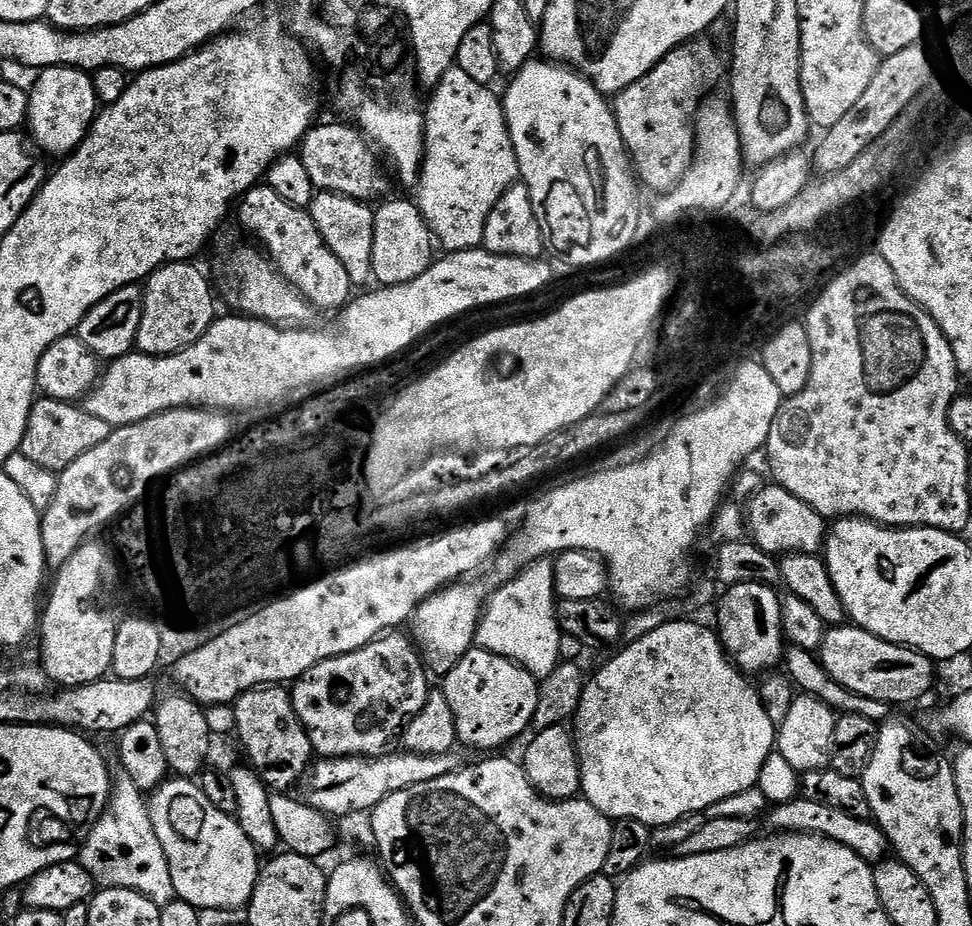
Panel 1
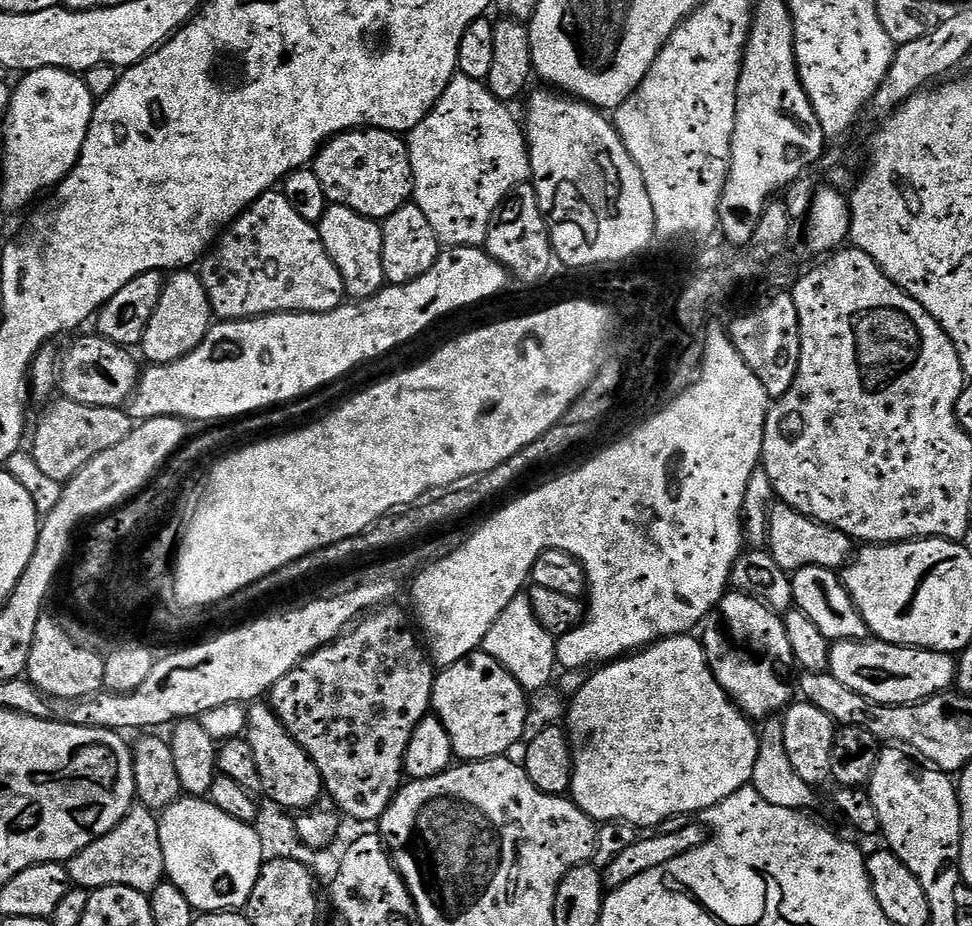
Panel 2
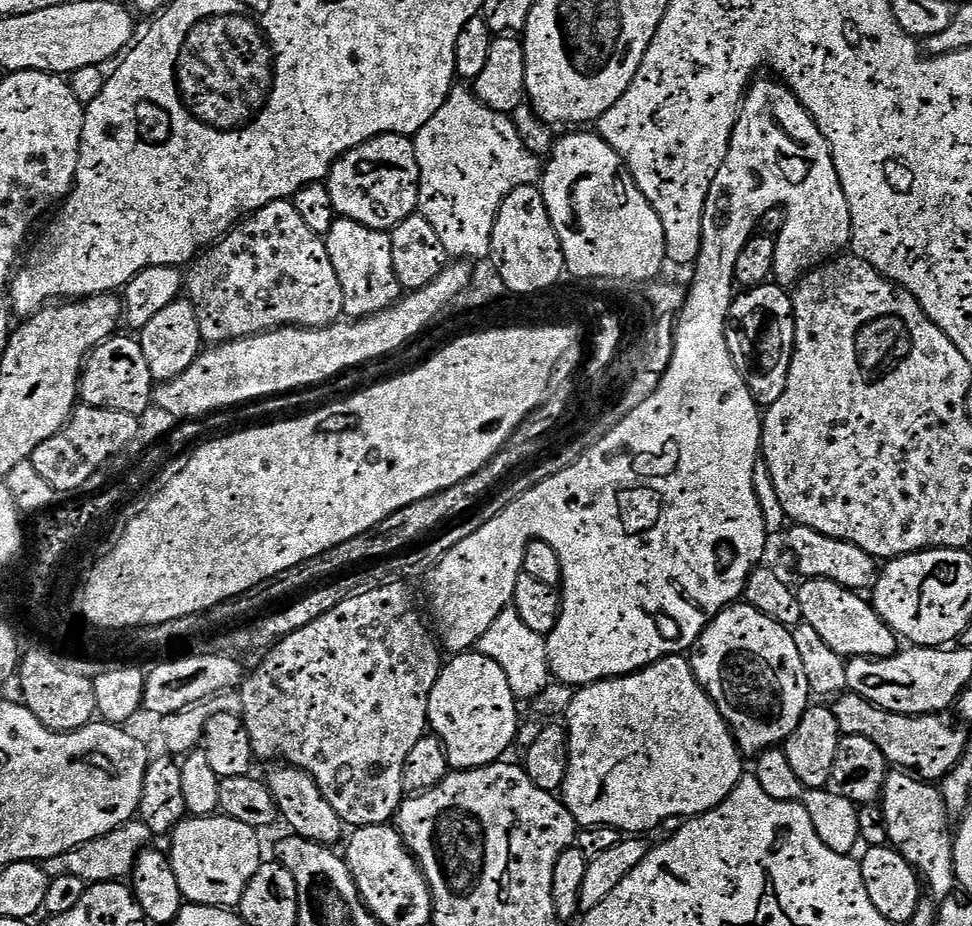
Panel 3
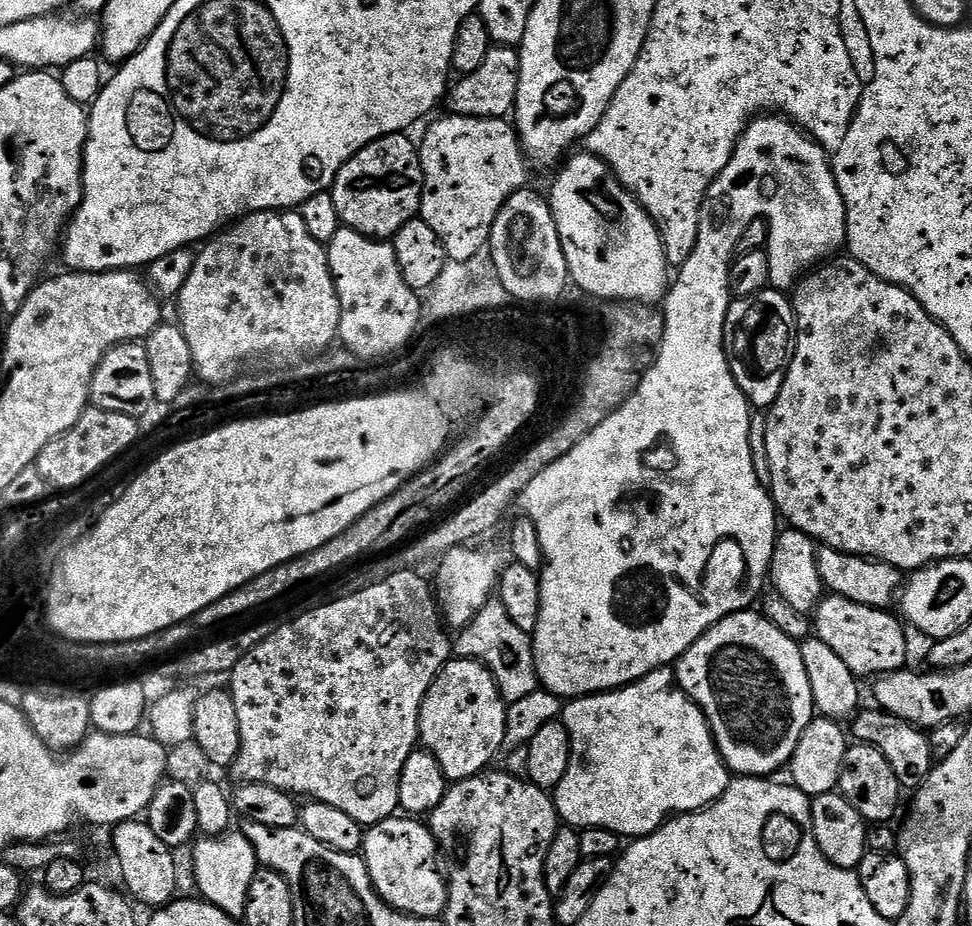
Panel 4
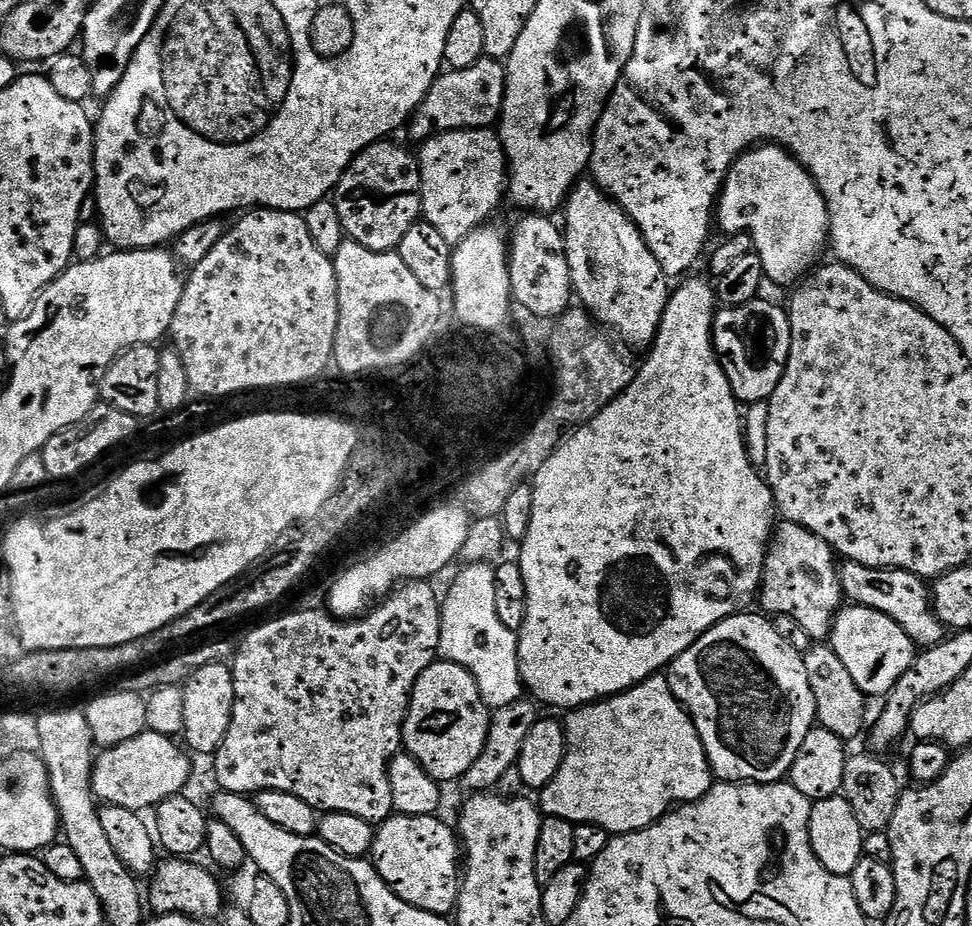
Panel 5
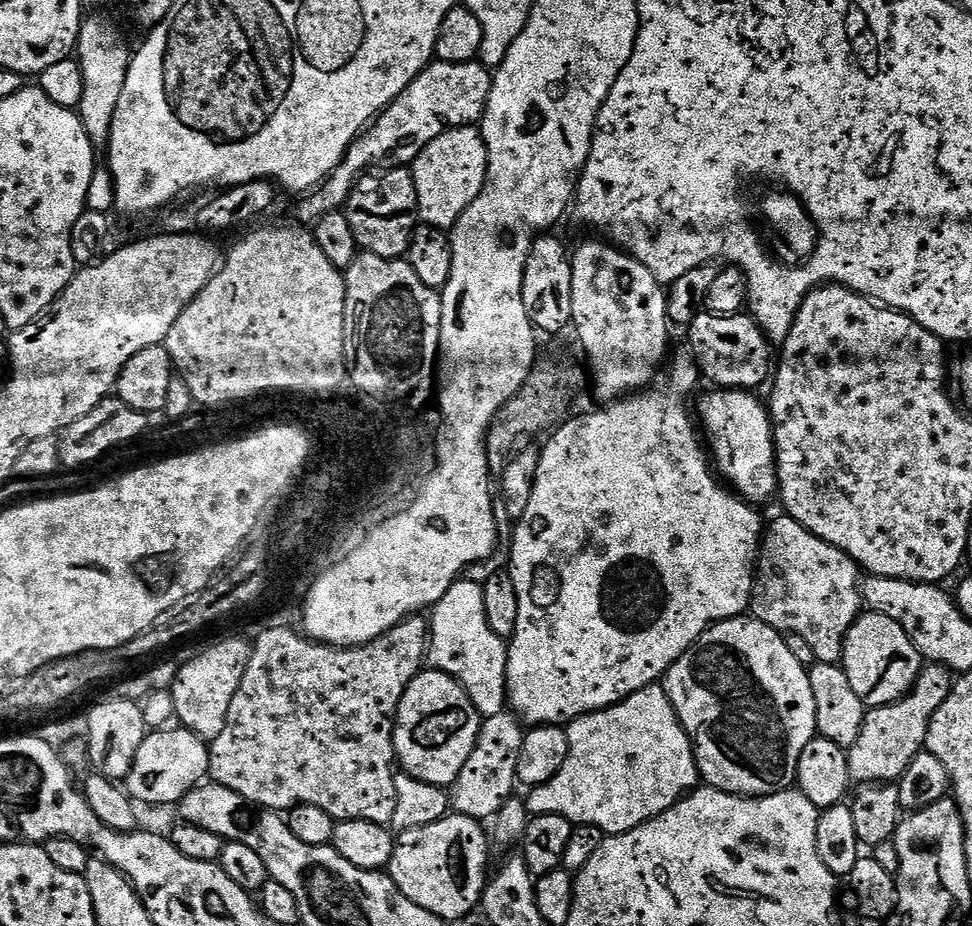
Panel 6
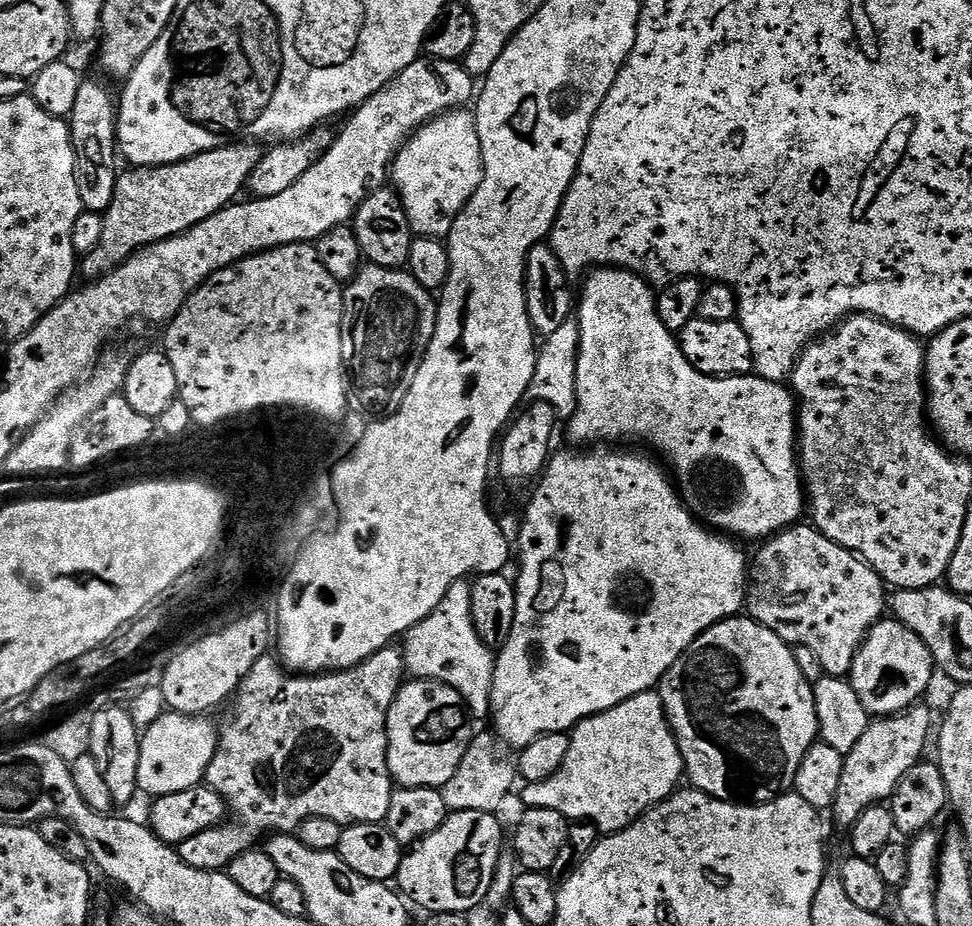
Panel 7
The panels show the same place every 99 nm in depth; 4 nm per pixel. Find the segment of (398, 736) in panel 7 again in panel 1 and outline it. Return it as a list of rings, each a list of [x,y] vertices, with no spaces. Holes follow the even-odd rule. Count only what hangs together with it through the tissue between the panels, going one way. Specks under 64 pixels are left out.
[[[474,646],[456,663],[454,670],[443,677],[442,684],[461,745],[488,754],[503,749],[500,748],[503,744],[518,739],[532,727],[538,681],[512,660]]]

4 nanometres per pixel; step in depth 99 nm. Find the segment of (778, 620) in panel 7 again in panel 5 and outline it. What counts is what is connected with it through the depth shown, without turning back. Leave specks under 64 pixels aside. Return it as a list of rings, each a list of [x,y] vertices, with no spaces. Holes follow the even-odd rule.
[[[781,523],[773,531],[764,557],[758,604],[769,617],[789,616],[810,634],[813,642],[824,642],[832,635],[832,623],[845,603],[840,585],[837,553],[822,538],[797,524]]]

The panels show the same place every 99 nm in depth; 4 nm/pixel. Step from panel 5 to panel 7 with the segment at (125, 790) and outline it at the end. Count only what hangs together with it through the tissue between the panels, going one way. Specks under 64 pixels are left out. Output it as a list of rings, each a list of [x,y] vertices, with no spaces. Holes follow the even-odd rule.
[[[165,711],[140,737],[137,789],[148,798],[178,794],[197,787],[207,777],[208,767],[216,753],[218,728],[204,716],[184,716]]]

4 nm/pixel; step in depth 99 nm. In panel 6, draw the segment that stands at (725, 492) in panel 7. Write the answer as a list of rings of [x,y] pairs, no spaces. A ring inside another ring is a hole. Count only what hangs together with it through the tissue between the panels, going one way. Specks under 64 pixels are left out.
[[[588,240],[577,252],[571,253],[571,327],[576,328],[576,336],[580,339],[585,354],[588,355],[588,364],[592,367],[590,384],[592,380],[593,386],[596,387],[597,398],[600,402],[616,402],[629,394],[636,394],[647,389],[657,379],[655,378],[656,371],[660,367],[661,369],[665,367],[666,357],[669,355],[668,297],[665,289],[654,278],[654,274],[650,274],[650,270],[642,266],[642,262],[628,255],[623,248],[617,248],[611,242],[600,240]],[[712,390],[698,408],[698,420],[717,473],[741,500],[761,506],[778,492],[776,437],[769,409],[748,390]]]

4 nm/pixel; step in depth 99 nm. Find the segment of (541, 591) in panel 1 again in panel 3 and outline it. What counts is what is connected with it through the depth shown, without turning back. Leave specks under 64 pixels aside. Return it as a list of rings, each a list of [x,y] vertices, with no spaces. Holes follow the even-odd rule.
[[[511,606],[504,608],[502,614],[498,614],[498,618],[494,618],[490,630],[486,630],[486,634],[482,634],[478,650],[486,658],[494,658],[494,662],[498,662],[498,666],[502,666],[502,670],[506,674],[506,682],[510,682],[510,690],[515,694],[517,701],[532,702],[549,684],[547,639],[534,634],[534,630],[530,630],[530,626],[526,626],[526,622],[522,622],[522,618],[518,618],[515,608]]]

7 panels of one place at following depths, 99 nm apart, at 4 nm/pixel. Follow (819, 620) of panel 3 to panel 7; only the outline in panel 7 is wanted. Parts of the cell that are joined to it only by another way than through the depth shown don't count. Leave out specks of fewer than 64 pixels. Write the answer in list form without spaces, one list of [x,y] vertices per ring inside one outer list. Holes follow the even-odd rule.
[[[882,618],[868,632],[852,663],[850,683],[858,702],[868,711],[869,717],[883,718],[905,712],[932,684],[934,665],[930,650],[905,625],[895,618]]]

